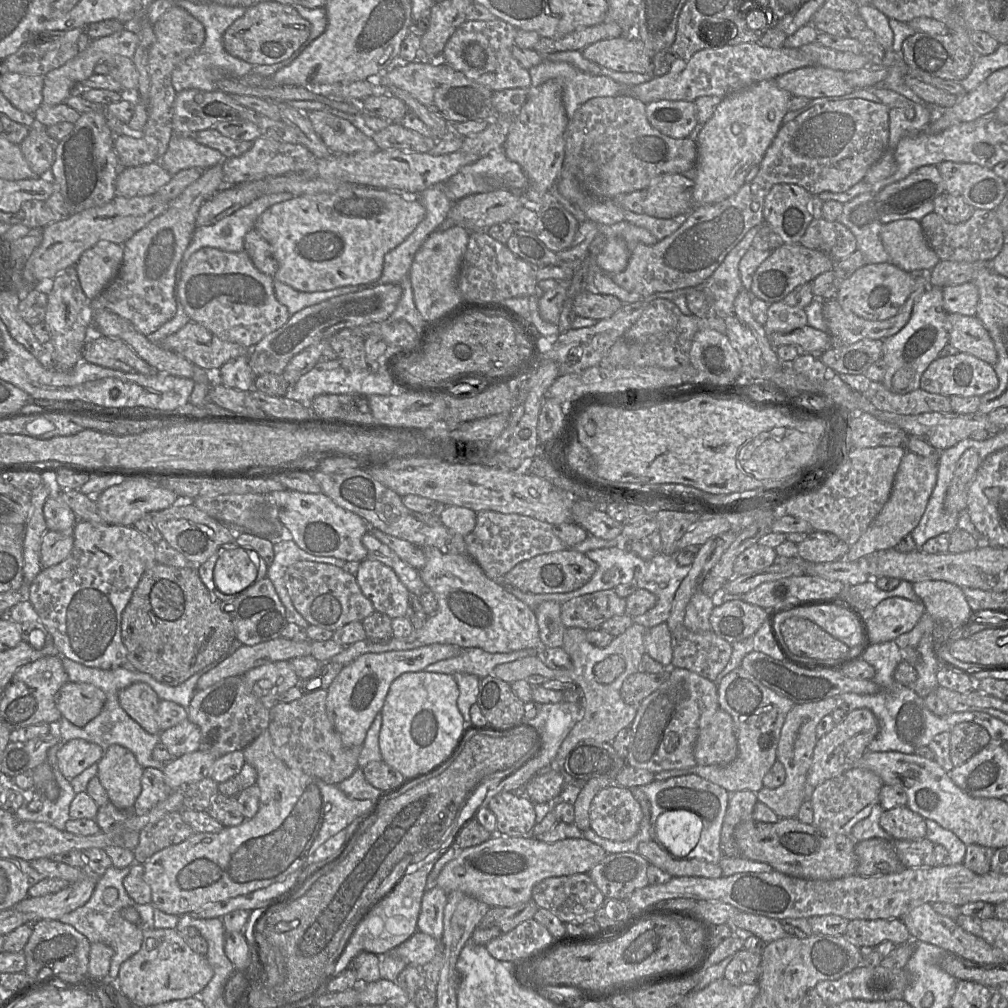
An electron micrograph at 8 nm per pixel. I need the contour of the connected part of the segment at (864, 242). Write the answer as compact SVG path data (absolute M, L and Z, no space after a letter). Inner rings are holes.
M866 192L844 203L843 212L837 221L853 233L856 238L857 250L863 254L866 264L880 264L890 262L890 257L880 238L884 224L880 220L874 220L867 225L857 226L850 219L851 212L857 206L870 201L872 197L871 192Z

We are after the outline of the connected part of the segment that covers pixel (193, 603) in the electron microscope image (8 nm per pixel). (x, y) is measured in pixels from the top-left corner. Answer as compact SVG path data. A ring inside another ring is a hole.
M153 564L142 575L122 613L121 635L127 649L127 665L170 686L178 686L226 654L236 639L232 617L204 585L195 566L177 568Z

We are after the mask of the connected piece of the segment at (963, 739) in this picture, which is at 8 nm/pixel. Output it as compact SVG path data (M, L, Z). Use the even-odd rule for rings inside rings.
M974 722L955 725L950 735L950 758L954 767L963 765L991 742L989 732Z

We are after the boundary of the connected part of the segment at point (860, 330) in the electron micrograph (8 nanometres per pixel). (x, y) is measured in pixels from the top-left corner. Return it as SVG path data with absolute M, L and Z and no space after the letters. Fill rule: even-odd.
M915 275L915 287L899 312L886 320L872 321L863 319L852 312L845 311L835 298L822 301L823 316L826 320L828 333L831 337L831 347L840 348L854 344L864 339L884 340L898 333L909 321L913 307L918 298L928 288L926 277Z

